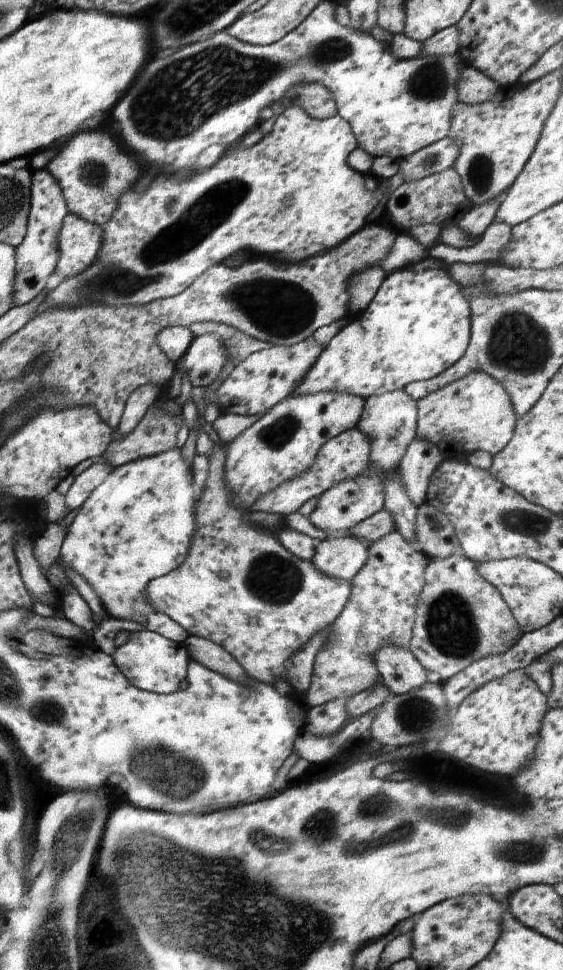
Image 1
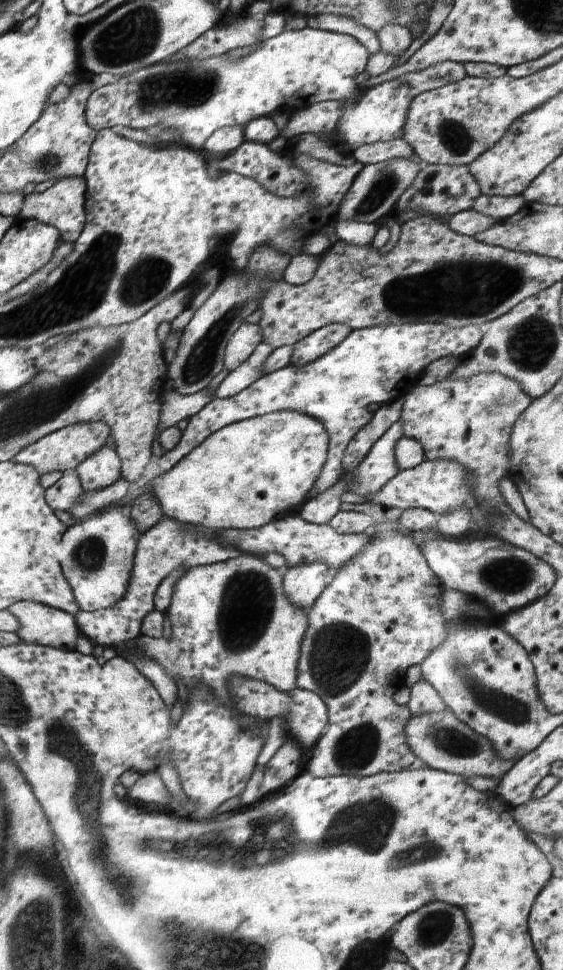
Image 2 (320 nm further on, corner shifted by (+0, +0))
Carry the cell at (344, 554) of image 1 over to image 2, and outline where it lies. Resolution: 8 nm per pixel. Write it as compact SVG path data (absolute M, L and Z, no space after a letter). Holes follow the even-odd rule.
M326 563L284 569L285 594L292 604L308 612L328 586L332 573Z

